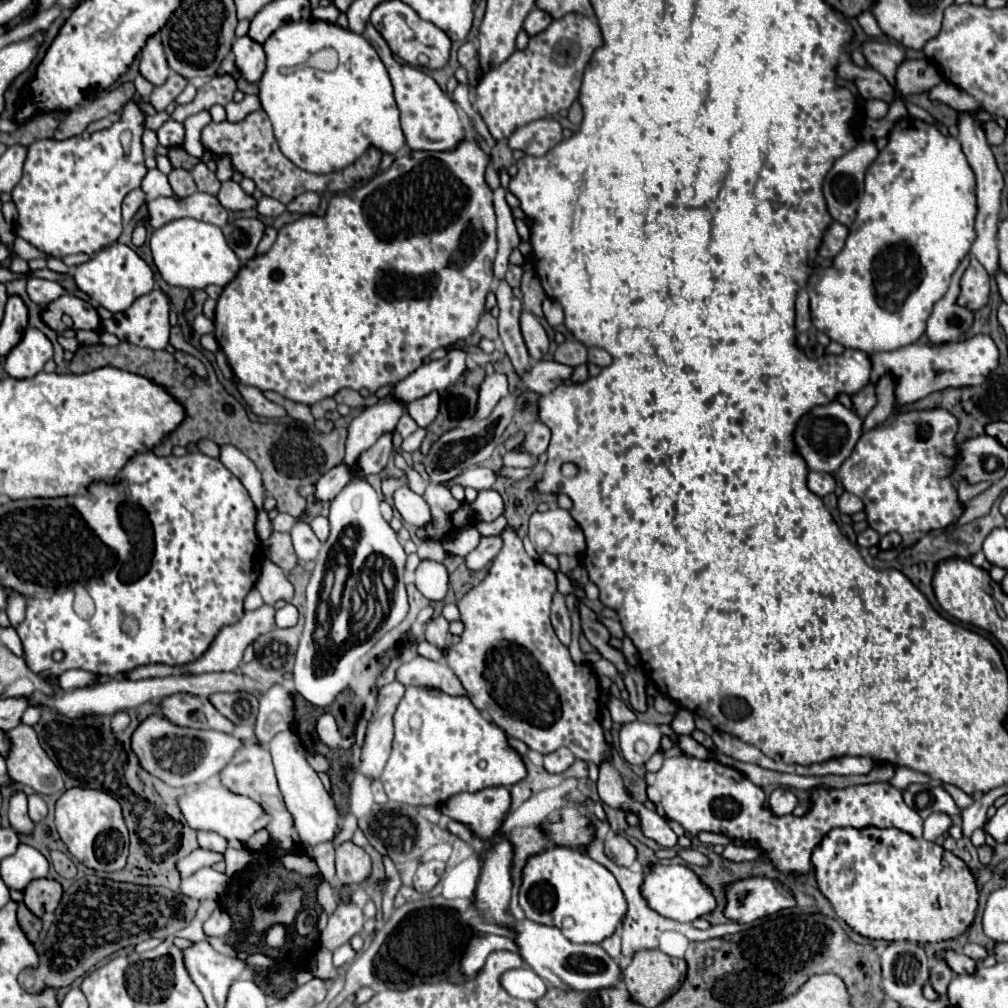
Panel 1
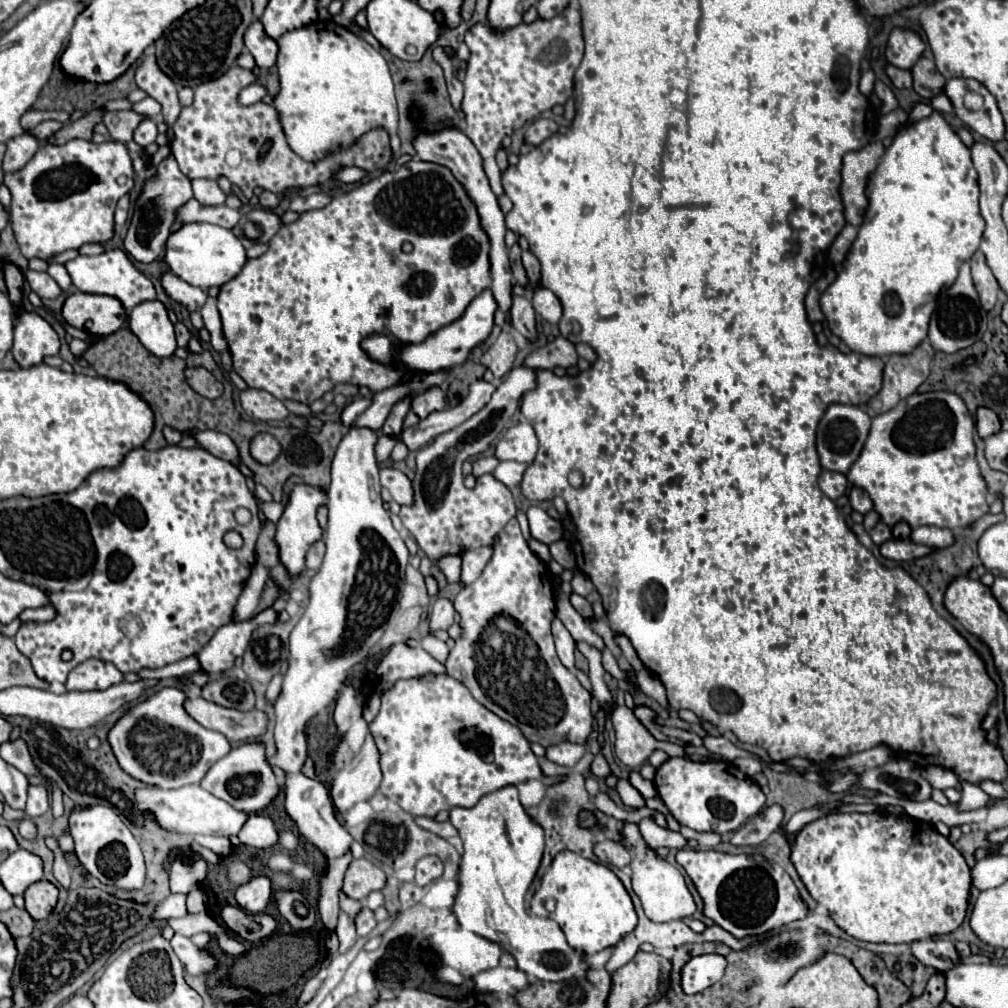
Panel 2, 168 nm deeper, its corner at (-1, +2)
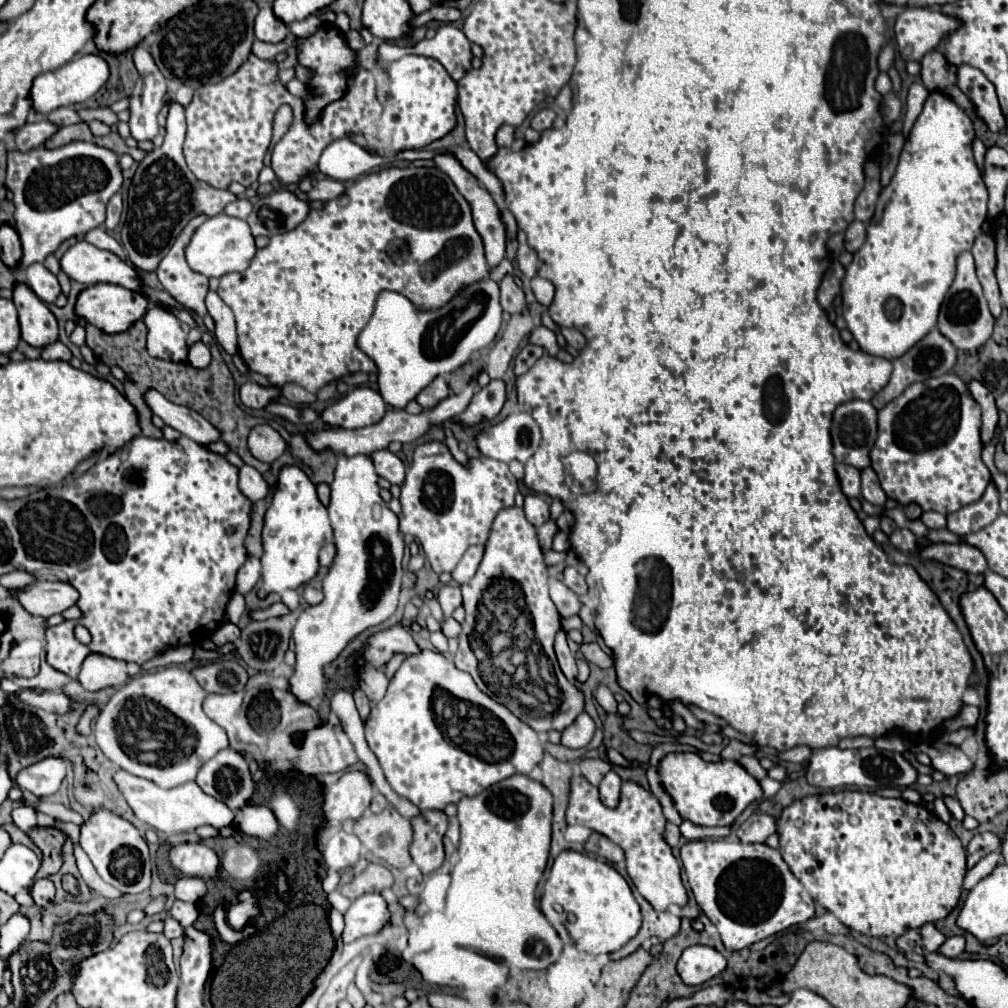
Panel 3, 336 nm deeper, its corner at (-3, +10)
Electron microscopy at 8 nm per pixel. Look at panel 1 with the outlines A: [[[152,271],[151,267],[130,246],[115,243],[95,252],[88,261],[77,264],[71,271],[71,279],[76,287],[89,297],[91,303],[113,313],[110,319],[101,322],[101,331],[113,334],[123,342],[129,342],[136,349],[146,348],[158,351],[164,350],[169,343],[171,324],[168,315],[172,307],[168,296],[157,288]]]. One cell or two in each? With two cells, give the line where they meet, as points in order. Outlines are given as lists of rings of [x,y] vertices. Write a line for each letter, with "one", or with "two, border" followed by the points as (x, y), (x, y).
A: two, border (156, 288), (140, 295), (123, 311), (113, 313)

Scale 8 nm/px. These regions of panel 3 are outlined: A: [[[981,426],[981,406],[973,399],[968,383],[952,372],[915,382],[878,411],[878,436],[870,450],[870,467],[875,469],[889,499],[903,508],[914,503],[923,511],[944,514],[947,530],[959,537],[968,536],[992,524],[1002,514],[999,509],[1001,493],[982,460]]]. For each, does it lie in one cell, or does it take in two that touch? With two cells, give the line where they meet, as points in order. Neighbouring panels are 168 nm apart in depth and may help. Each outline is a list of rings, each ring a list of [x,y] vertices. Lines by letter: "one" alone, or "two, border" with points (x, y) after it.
A: two, border (991, 479), (984, 492), (977, 499), (946, 515)

